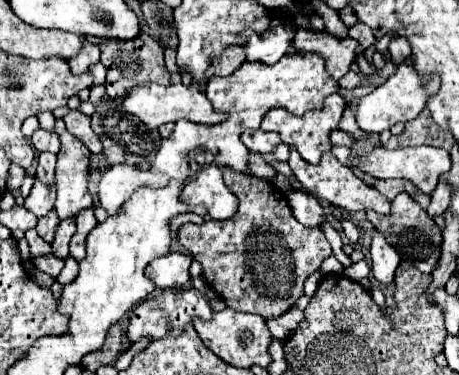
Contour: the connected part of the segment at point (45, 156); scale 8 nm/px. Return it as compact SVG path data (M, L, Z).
M43 152L39 156L39 166L37 166L37 178L51 186L55 182L55 156L49 154L49 152Z

